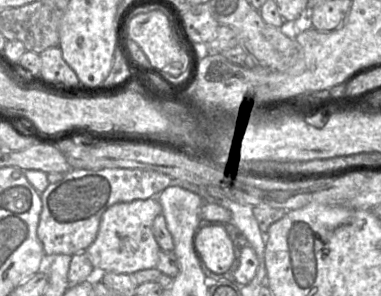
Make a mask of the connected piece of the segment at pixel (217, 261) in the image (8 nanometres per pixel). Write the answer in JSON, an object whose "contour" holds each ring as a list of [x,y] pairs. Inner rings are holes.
{"contour":[[[200,226],[194,236],[194,248],[202,265],[215,274],[227,272],[235,260],[233,242],[222,226]]]}

